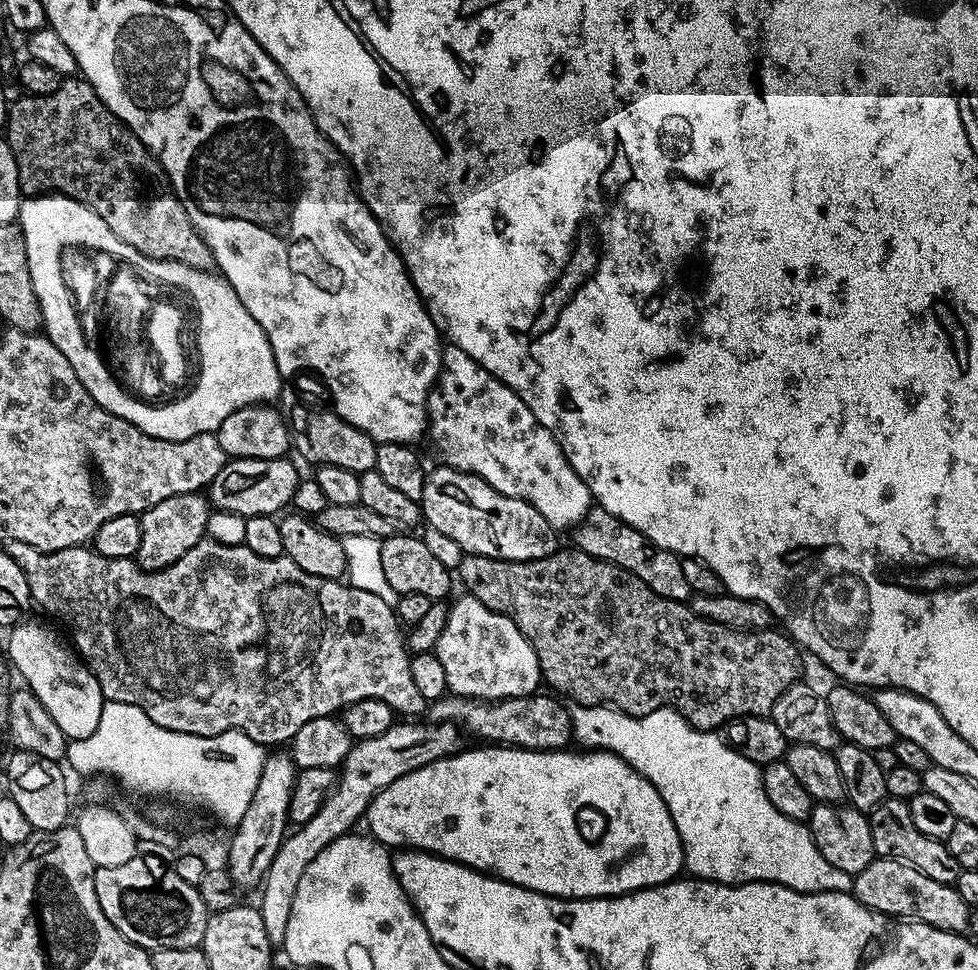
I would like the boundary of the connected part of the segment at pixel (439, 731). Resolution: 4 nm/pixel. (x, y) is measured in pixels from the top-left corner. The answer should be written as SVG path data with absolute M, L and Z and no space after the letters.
M394 722L382 734L374 734L372 738L366 738L365 740L356 740L350 752L346 754L344 763L339 765L338 779L332 791L325 795L323 802L320 804L320 809L309 820L303 821L297 827L300 829L293 836L292 833L285 835L279 850L274 854L274 862L270 862L270 866L266 870L263 881L258 888L258 893L260 892L260 901L258 901L260 917L264 923L266 934L274 946L280 946L284 943L286 922L290 922L290 910L294 906L294 893L298 890L298 882L302 882L302 874L306 874L306 866L310 866L310 862L314 858L318 858L318 854L330 842L334 842L340 836L351 833L353 831L352 823L359 816L361 819L367 813L368 803L383 788L390 786L390 782L394 782L422 766L432 764L436 760L443 758L443 756L455 756L457 752L461 751L460 736L462 737L462 732L454 724L433 724L431 722L423 722L424 724L412 724L416 722L404 723L408 724Z

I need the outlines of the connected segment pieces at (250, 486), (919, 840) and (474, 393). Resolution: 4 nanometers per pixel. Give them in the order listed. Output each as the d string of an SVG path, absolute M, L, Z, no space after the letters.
M284 456L273 460L232 458L224 463L222 470L218 470L212 479L210 500L222 512L233 512L245 518L254 515L275 517L291 505L294 490L300 485L301 479L302 473Z
M885 798L877 808L867 813L867 818L870 838L874 842L877 857L885 860L900 860L903 864L922 870L922 874L926 874L926 878L934 878L934 882L955 885L962 870L960 863L954 859L954 854L950 854L945 841L930 838L922 834L918 826L914 826L907 800Z
M455 346L443 349L440 358L440 375L436 383L428 391L428 427L426 440L432 443L436 456L445 468L457 468L459 472L472 472L482 478L498 494L525 500L550 526L557 530L575 529L581 518L593 507L592 491L578 478L578 474L564 457L564 450L549 428L543 428L534 418L530 406L518 398L514 390L510 390L496 376L492 376L466 350Z

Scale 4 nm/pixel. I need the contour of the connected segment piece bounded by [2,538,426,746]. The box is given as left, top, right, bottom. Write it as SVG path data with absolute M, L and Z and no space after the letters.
M205 538L199 540L186 554L182 554L182 558L178 558L178 562L174 562L169 568L149 571L147 573L148 590L130 597L128 605L124 605L116 604L116 591L120 588L120 572L137 571L138 565L135 559L107 560L105 556L99 556L88 546L63 548L57 552L49 553L39 552L34 546L17 540L7 541L3 545L2 551L10 554L10 558L14 558L14 562L18 562L18 566L22 566L22 574L26 574L26 582L30 586L33 601L37 605L40 603L50 615L57 616L68 627L69 633L67 632L67 635L70 640L70 635L72 635L73 641L71 640L71 643L74 645L75 651L80 659L88 665L94 678L98 678L98 686L102 690L105 701L117 700L138 706L155 724L171 732L183 732L185 736L211 738L233 730L238 732L254 730L250 733L249 738L255 744L284 746L291 741L294 734L298 734L298 730L303 724L310 722L310 718L339 713L349 704L366 698L386 702L391 706L393 713L405 712L408 715L405 717L408 718L415 717L412 716L415 712L423 713L425 711L426 701L422 698L422 694L418 694L418 686L414 686L414 678L410 675L412 656L406 643L405 633L403 631L400 633L401 621L398 619L393 605L382 602L382 598L378 598L378 594L358 590L344 582L304 582L308 584L289 582L284 588L276 588L276 592L272 592L272 596L268 596L268 600L261 603L248 597L248 588L224 588L224 584L228 584L228 580L224 580L224 576L232 576L232 580L236 580L236 576L240 576L240 572L244 572L244 568L236 568L236 564L232 564L232 552L224 552L224 544Z

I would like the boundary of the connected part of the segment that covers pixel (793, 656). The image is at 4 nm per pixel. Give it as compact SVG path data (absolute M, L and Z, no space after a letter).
M557 550L551 556L541 560L495 560L489 556L473 556L464 554L460 560L458 569L458 580L465 584L467 595L478 598L490 610L501 612L503 616L508 616L518 626L518 630L530 642L534 654L538 658L540 675L545 685L549 684L557 693L565 692L570 699L576 700L577 705L595 704L597 706L608 705L625 712L627 716L645 716L661 706L667 706L675 710L682 718L686 718L688 724L693 724L695 728L701 728L703 732L720 730L727 725L728 721L739 716L768 716L772 711L774 702L790 685L797 683L800 676L800 656L801 649L791 636L780 630L761 630L758 632L743 632L741 628L727 628L718 626L709 620L703 620L700 616L693 614L691 607L687 603L678 600L667 600L662 598L662 594L654 594L642 578L622 570L605 560L594 558L590 554L579 550L563 552Z

